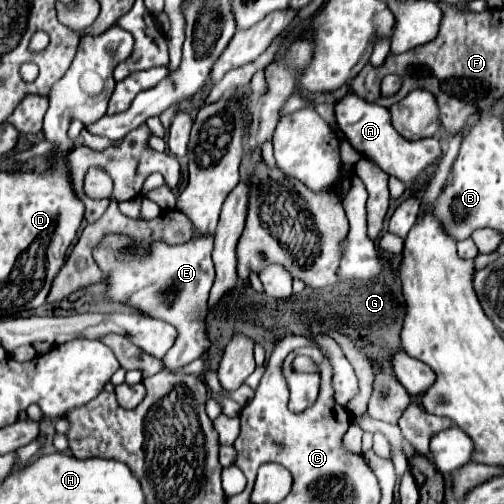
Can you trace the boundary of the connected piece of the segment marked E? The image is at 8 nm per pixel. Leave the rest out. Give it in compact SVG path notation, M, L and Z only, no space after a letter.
M198 234L178 246L152 244L150 254L142 260L130 252L130 244L132 242L124 236L106 236L104 244L96 248L96 262L108 272L108 296L138 306L148 316L176 326L178 338L162 362L166 370L180 370L204 352L202 338L206 338L206 328L200 324L200 316L204 316L204 304L208 302L208 292L214 284L214 234Z

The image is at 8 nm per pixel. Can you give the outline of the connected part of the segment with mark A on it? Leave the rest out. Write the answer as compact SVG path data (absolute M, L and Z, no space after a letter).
M356 94L344 96L336 104L336 122L344 132L348 142L366 158L376 162L388 176L402 180L404 184L412 184L424 170L436 166L442 158L442 144L438 138L424 138L418 142L410 142L402 138L391 124L391 115L387 108L368 102Z

